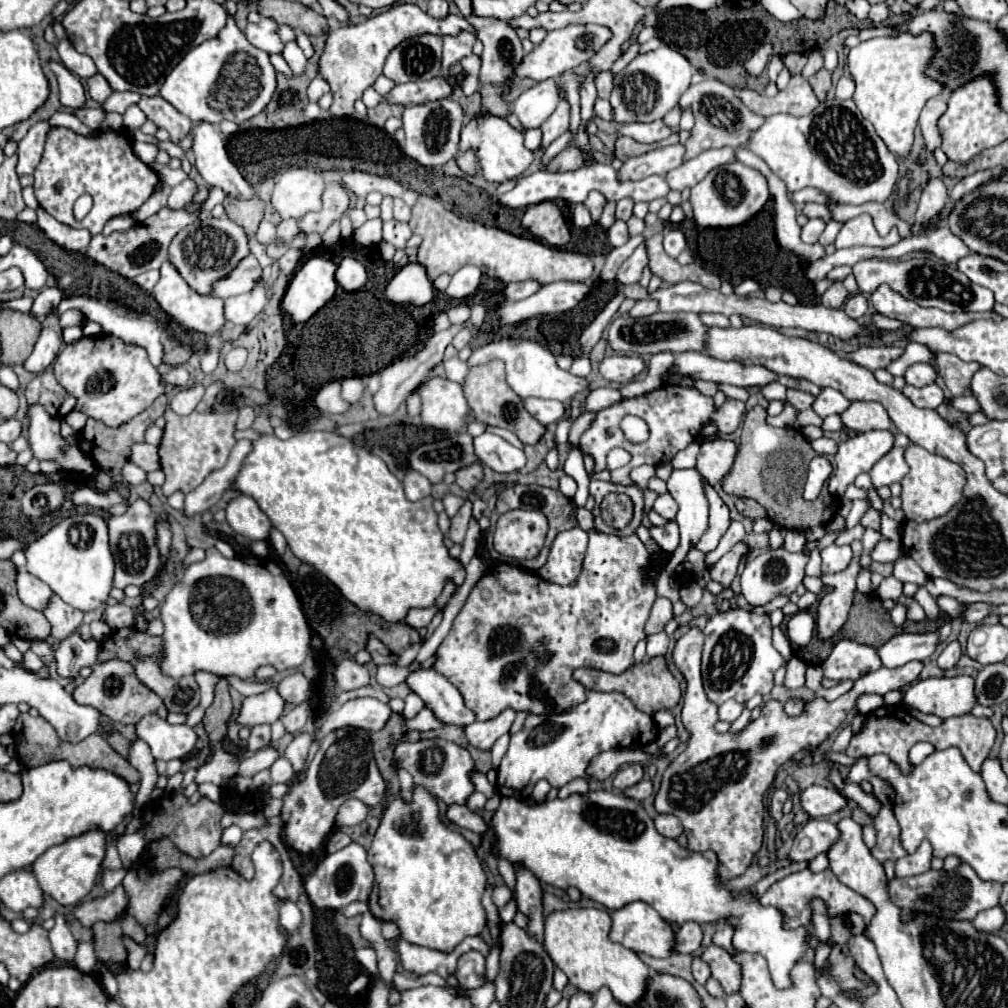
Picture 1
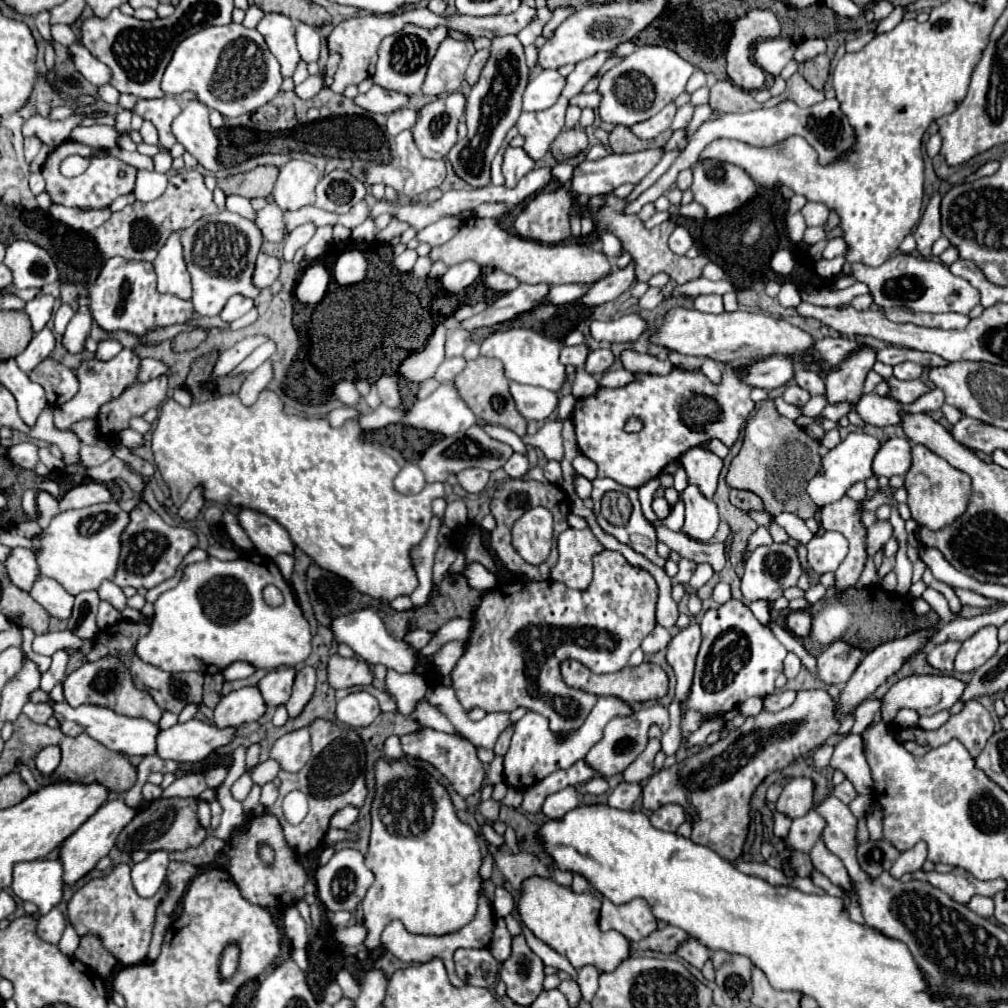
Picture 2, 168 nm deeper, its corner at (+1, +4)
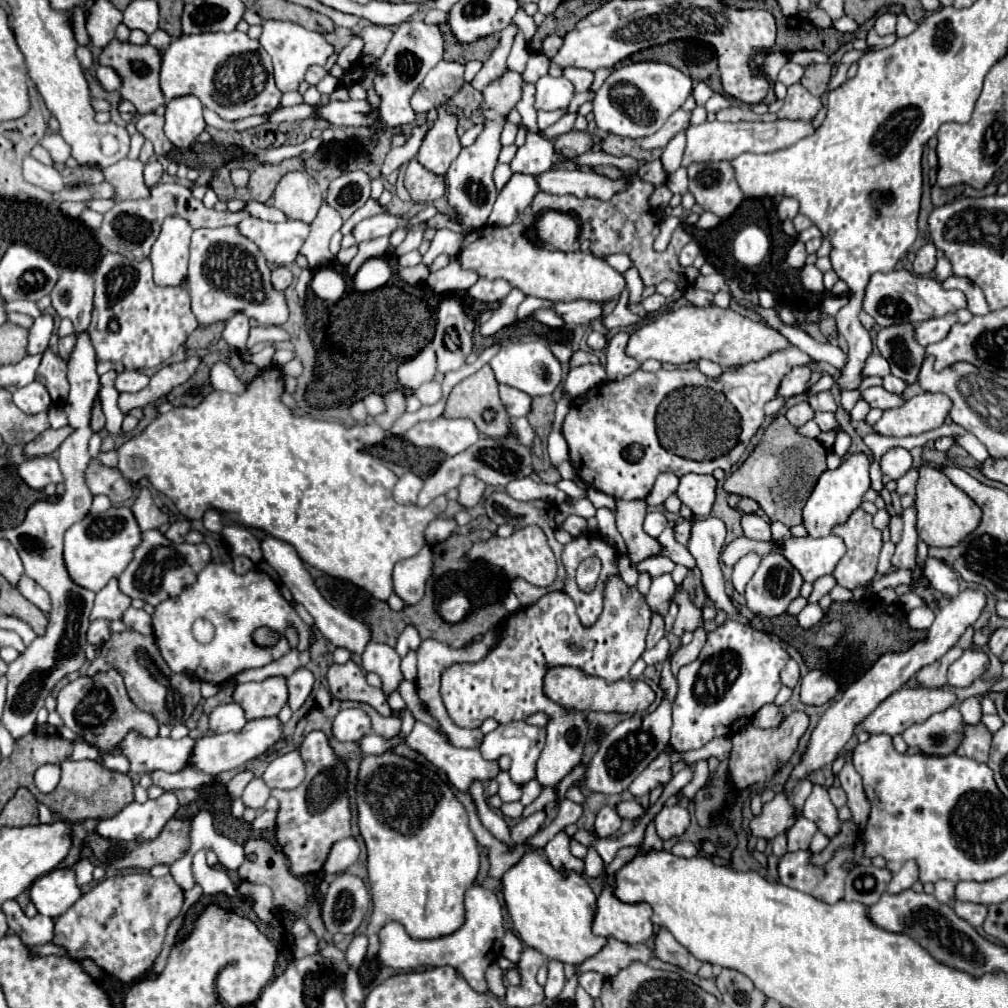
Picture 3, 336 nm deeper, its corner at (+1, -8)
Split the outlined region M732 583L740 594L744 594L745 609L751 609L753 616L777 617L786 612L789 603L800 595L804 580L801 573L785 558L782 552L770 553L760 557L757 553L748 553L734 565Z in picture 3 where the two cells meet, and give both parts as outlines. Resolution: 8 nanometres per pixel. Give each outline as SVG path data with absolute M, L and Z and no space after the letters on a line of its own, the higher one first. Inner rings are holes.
M748 553L741 557L737 563L734 565L732 573L732 583L740 594L744 594L747 583L753 578L755 570L759 567L759 562L761 558L757 553Z
M782 552L765 555L761 558L758 569L755 570L753 578L745 588L744 597L747 603L745 609L751 609L753 616L777 617L785 613L789 603L792 603L793 599L800 595L799 590L803 582L801 573L791 565Z

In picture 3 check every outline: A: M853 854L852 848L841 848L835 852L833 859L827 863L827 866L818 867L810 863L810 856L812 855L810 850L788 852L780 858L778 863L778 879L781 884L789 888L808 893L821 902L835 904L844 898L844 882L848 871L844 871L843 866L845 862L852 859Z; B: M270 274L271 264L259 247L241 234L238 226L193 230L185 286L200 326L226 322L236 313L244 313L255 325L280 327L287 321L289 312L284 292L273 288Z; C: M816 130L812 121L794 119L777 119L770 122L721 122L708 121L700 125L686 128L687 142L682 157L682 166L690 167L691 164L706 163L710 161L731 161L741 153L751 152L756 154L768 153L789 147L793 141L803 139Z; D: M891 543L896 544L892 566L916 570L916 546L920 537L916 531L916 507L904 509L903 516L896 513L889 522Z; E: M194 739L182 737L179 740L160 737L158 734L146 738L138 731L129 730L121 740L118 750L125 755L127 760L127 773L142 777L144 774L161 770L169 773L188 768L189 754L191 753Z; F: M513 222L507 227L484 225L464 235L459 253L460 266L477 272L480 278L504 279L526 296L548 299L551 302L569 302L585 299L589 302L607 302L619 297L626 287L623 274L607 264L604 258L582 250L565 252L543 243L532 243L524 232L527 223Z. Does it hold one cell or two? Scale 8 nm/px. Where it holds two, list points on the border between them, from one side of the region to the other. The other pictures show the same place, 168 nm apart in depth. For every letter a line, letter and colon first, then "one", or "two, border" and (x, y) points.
A: one
B: one
C: one
D: two, border (902, 517), (901, 536), (896, 544)
E: one
F: one

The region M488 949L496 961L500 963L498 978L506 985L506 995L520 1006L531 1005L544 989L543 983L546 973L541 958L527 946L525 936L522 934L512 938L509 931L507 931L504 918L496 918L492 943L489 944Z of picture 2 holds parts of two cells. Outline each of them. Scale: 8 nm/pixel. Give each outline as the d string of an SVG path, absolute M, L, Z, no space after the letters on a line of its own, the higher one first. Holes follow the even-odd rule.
M496 918L492 943L489 944L488 949L499 963L503 963L509 959L512 953L512 936L507 931L504 918Z
M516 935L512 938L512 953L507 961L500 963L498 978L506 985L506 995L516 1004L528 1006L535 1001L539 993L543 991L543 983L546 977L544 963L537 954L527 946L525 936Z

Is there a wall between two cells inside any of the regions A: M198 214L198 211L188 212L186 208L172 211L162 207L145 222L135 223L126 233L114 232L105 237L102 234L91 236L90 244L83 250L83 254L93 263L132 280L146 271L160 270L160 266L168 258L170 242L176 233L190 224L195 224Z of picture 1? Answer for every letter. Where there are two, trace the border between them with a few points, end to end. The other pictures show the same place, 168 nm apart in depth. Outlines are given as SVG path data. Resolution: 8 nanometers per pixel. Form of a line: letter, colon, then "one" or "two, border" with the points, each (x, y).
A: one

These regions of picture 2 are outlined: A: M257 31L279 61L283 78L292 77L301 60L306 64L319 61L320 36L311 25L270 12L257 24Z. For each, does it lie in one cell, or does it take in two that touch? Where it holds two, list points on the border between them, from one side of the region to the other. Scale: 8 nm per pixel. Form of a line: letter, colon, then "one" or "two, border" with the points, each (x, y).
A: two, border (296, 22), (295, 41), (298, 53), (302, 59)

